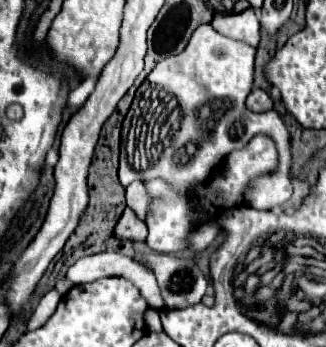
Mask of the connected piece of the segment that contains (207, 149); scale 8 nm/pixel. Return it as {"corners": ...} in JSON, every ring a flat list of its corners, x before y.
{"corners":[[203,24,193,32,183,52,161,60,147,80,163,86,163,90,167,90,179,100,179,106,183,110,181,128,173,136,169,148,165,148,165,152,161,154,161,160,157,160,157,164,147,170,141,170,141,166,137,166,139,160,137,156,133,156,135,154,133,146,129,146,129,142,123,136,118,168,120,183,129,186,133,180,161,178,175,192,189,194,197,184,203,184,205,180,211,178,215,166,221,164,223,156,247,146,253,136,265,134,277,146,279,164,273,174,265,174,250,183,244,195,244,203,245,206,263,210,271,210,275,206,285,204,293,194,289,178,291,164,289,132,285,128,285,122,275,110,255,114,245,108,245,98,253,86,253,58,255,48,251,48,245,42,225,38,219,32,215,32,209,24]]}

